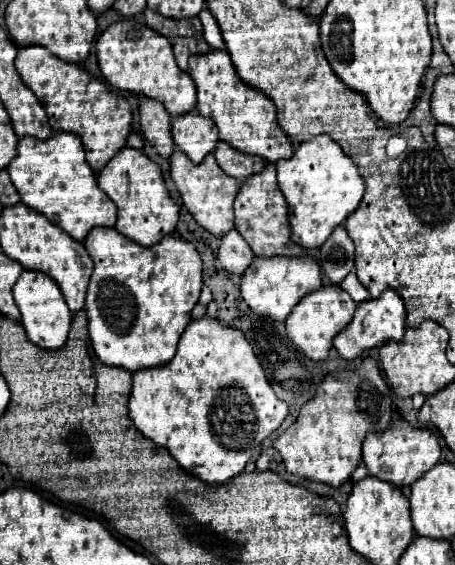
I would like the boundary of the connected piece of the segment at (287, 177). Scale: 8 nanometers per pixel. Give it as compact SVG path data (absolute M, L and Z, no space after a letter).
M317 135L301 143L291 159L277 161L277 181L289 205L291 239L303 249L321 247L331 231L355 211L365 191L357 167L329 135Z

